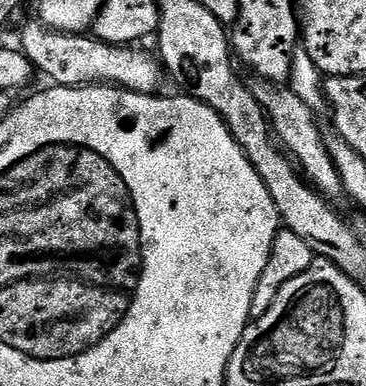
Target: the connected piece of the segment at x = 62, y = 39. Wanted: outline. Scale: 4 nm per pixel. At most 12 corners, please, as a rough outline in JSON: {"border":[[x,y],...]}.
{"border":[[38,19],[18,48],[48,82],[158,94],[139,47],[57,33]]}

